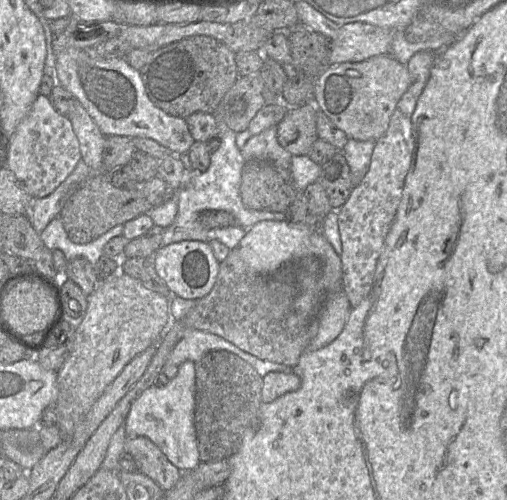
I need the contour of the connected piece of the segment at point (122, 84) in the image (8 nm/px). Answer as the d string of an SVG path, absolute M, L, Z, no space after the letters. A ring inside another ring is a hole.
M69 47L57 55L55 77L57 84L79 100L104 136L149 138L174 155L187 154L195 142L186 119L172 116L152 103L140 70L134 69L126 58L96 58L84 50Z

